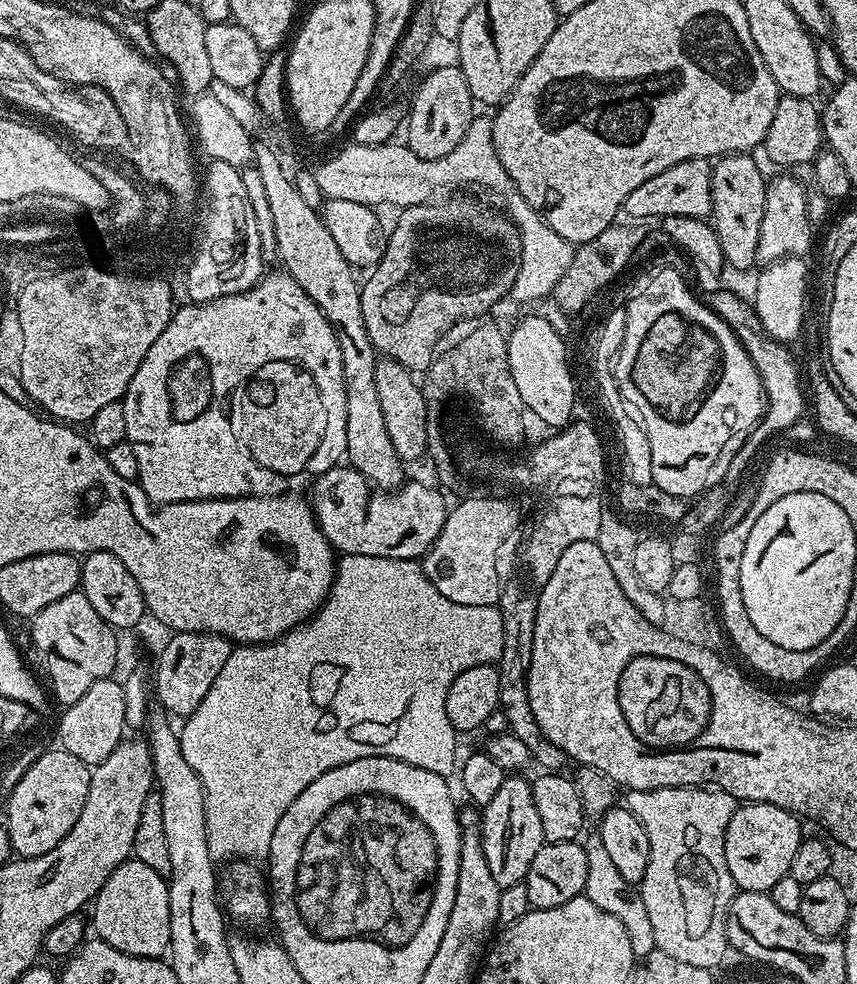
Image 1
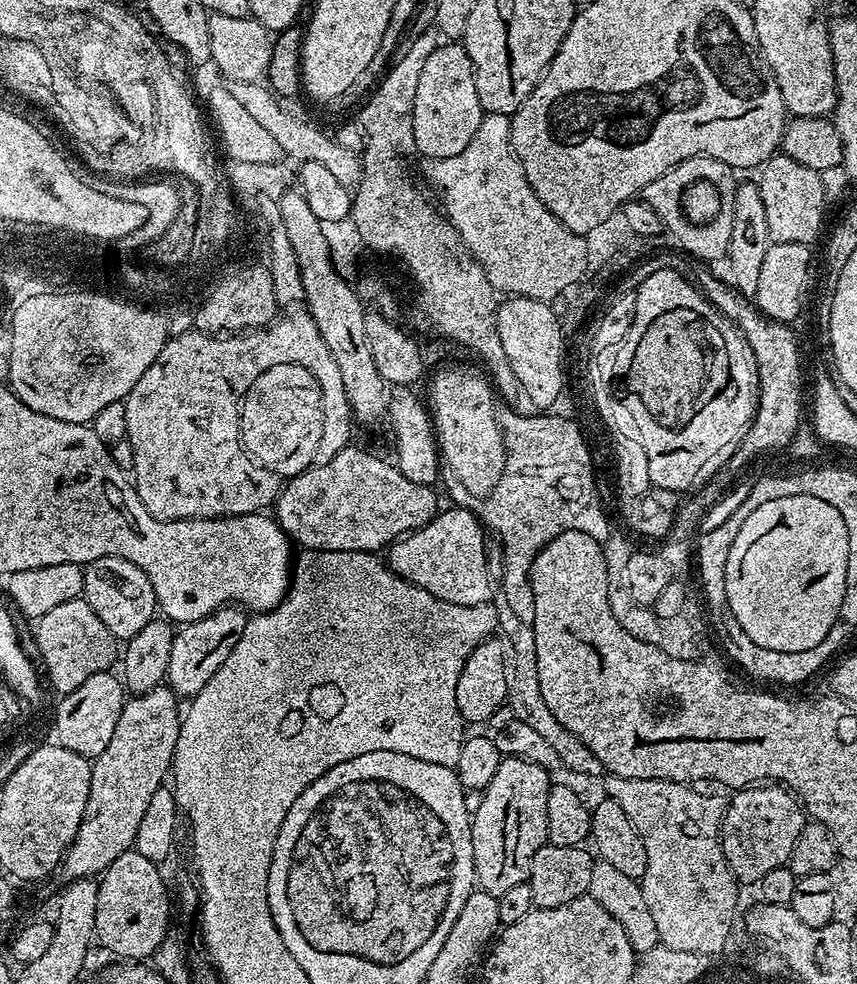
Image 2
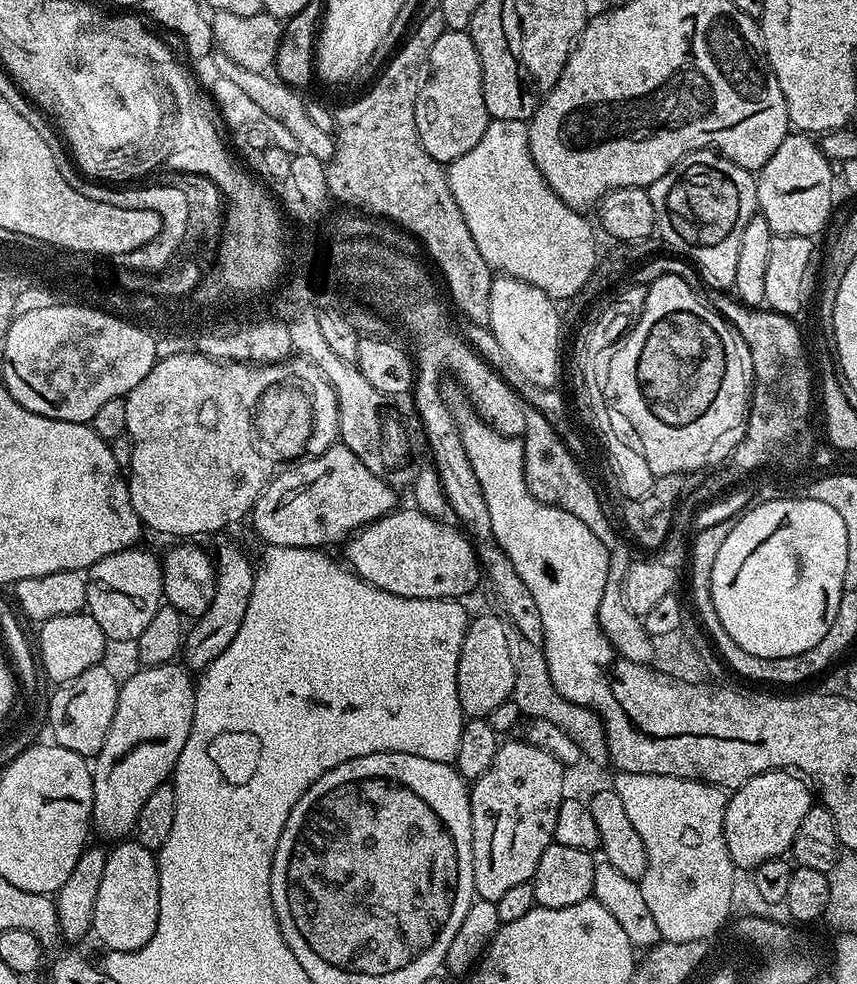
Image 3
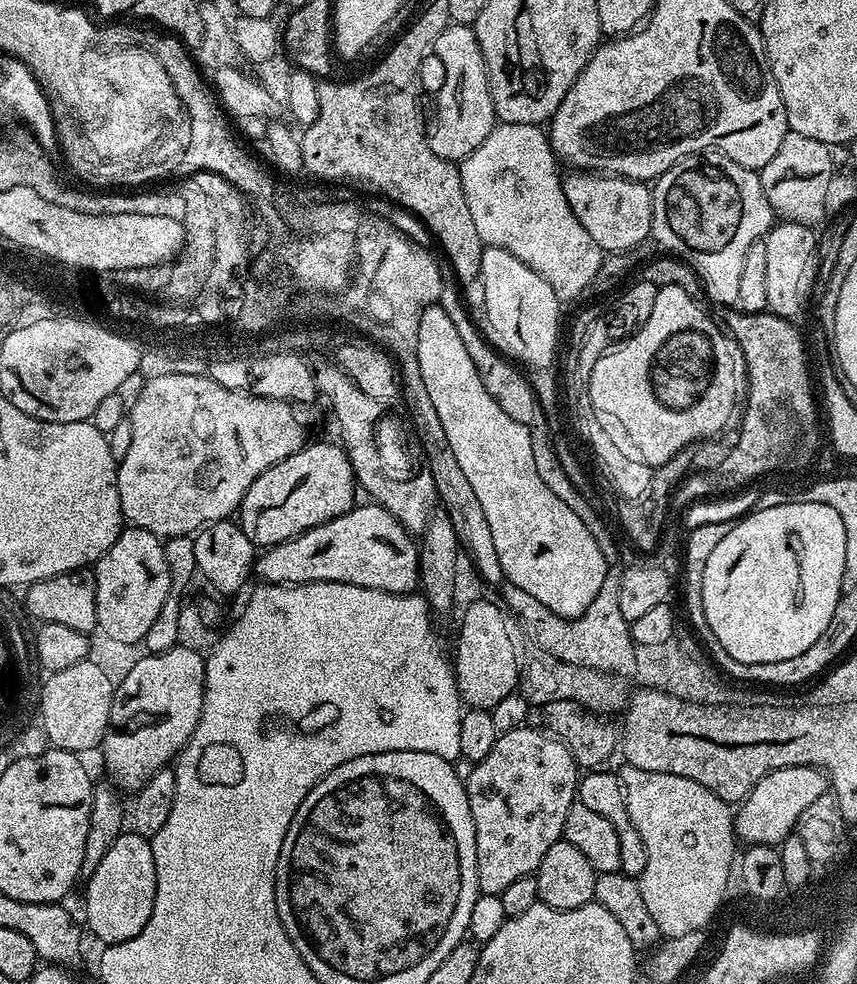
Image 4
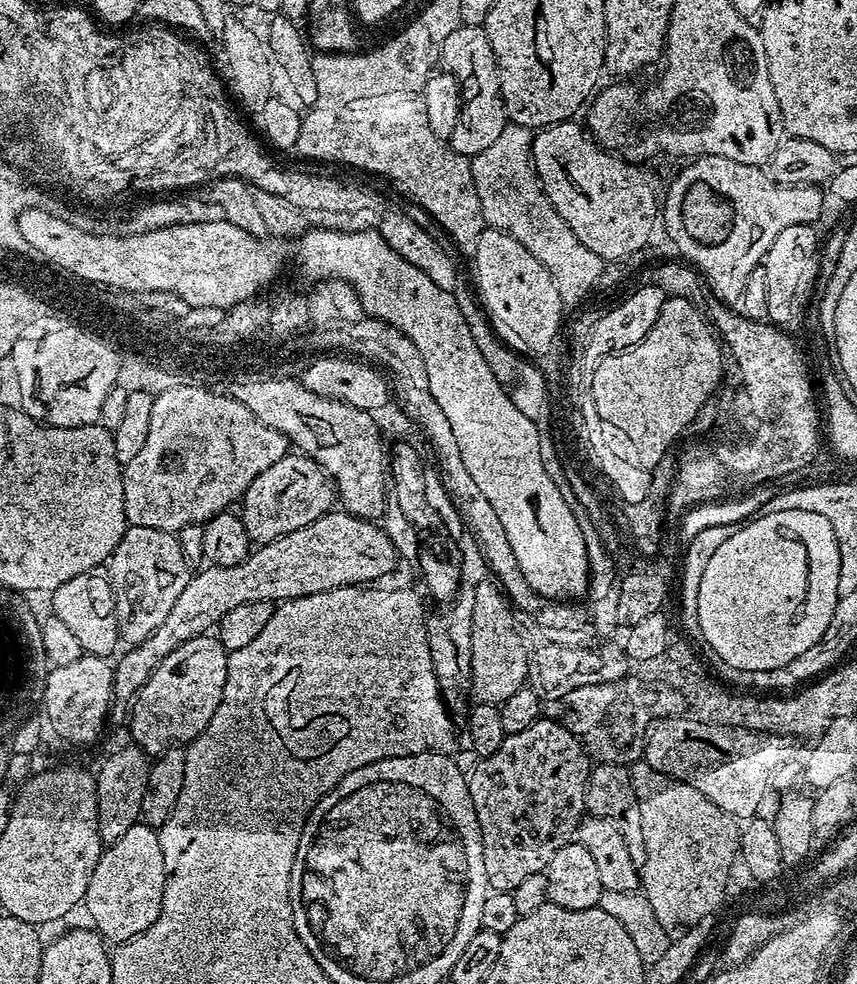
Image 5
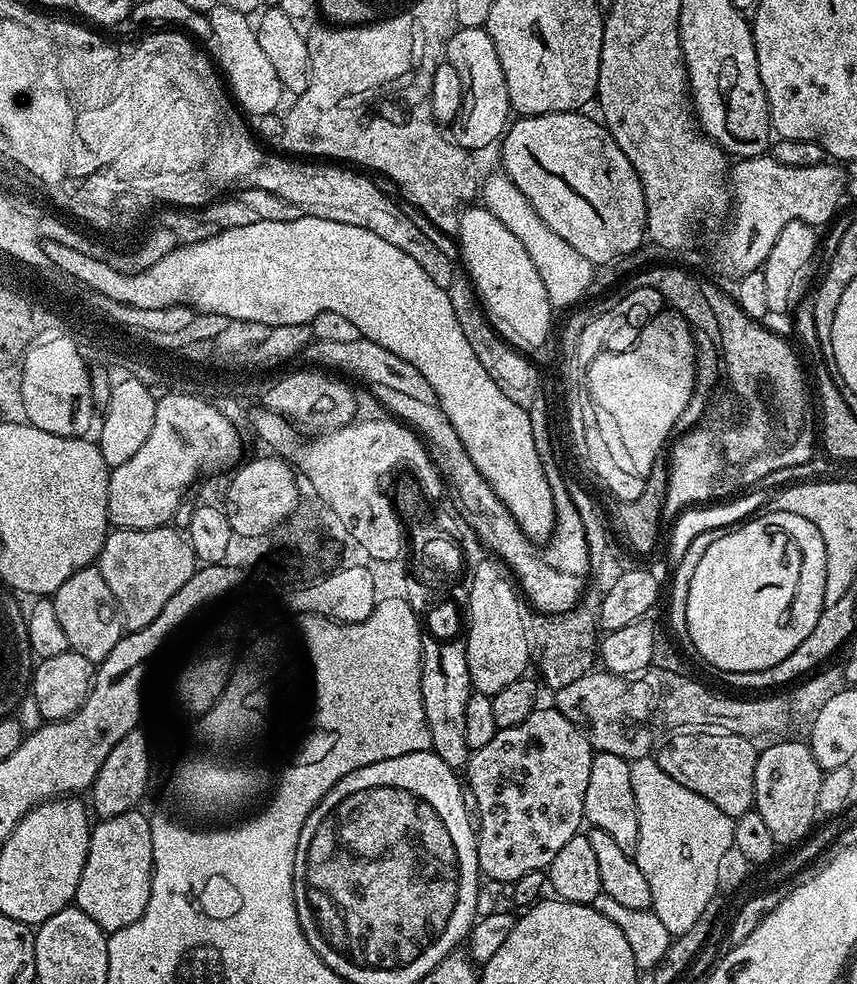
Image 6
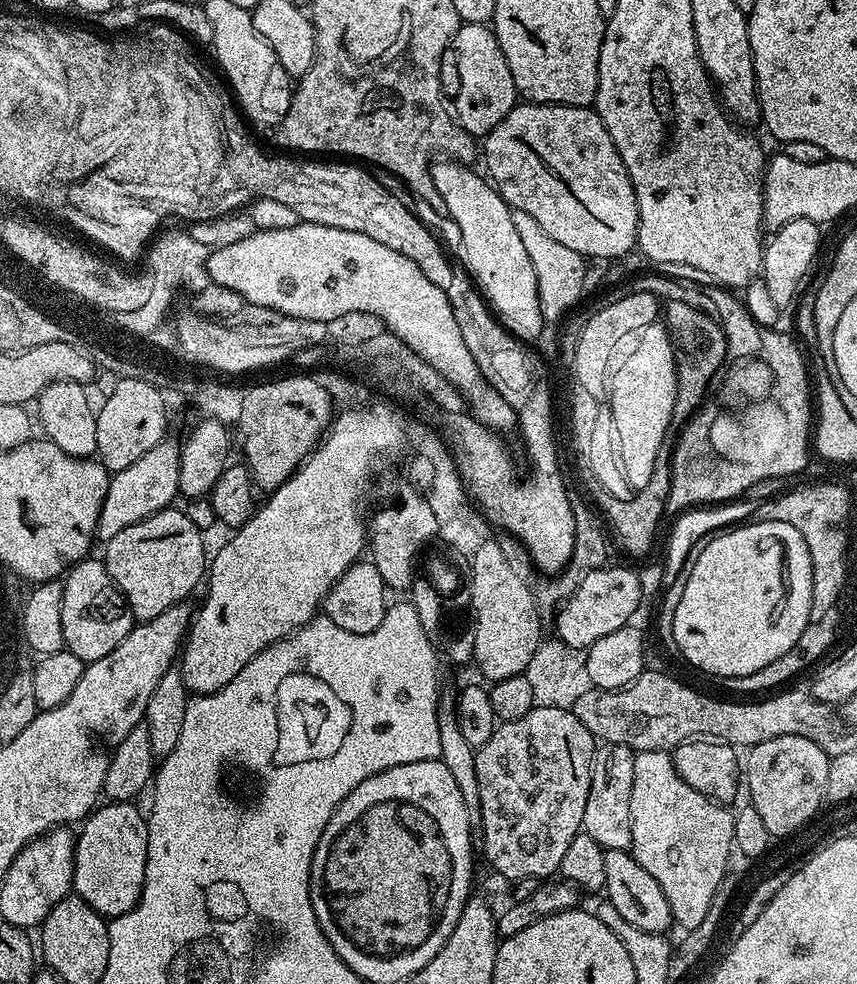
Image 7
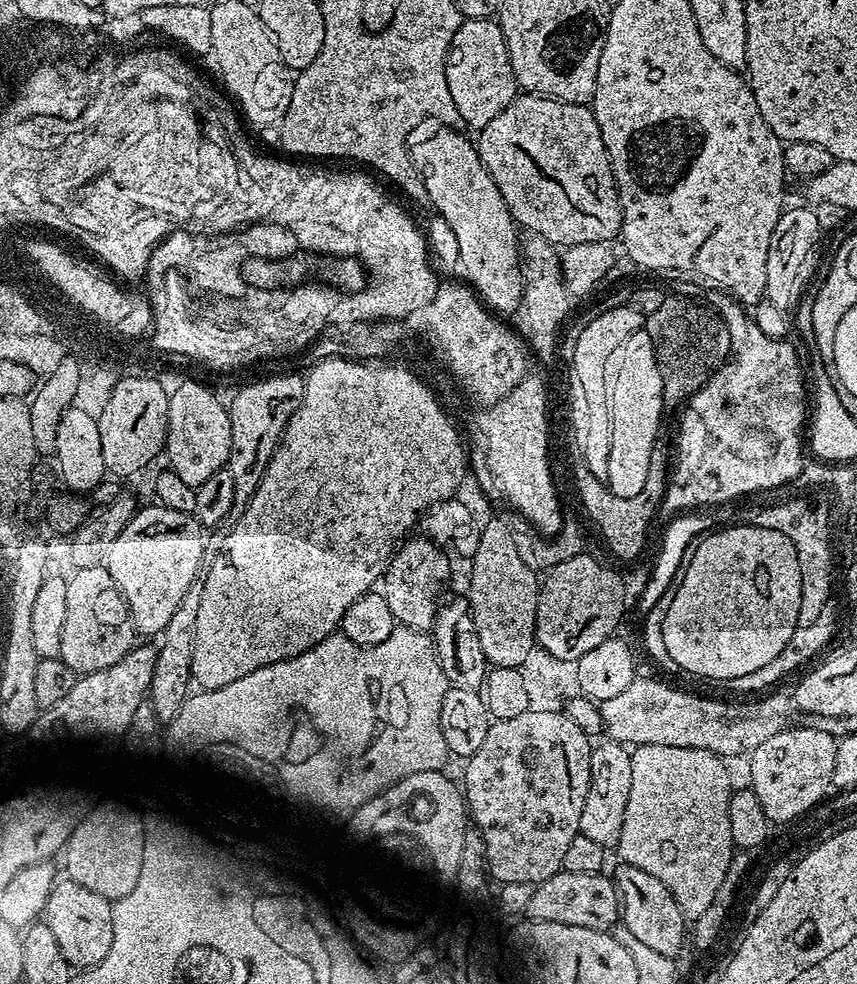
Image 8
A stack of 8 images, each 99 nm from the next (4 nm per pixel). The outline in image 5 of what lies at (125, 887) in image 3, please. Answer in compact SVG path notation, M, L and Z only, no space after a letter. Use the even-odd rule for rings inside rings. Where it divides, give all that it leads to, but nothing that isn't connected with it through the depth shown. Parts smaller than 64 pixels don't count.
M137 822L101 851L100 860L88 879L82 908L88 911L92 919L91 927L105 941L113 945L123 944L145 932L156 921L163 889L164 863L160 833L148 824Z

